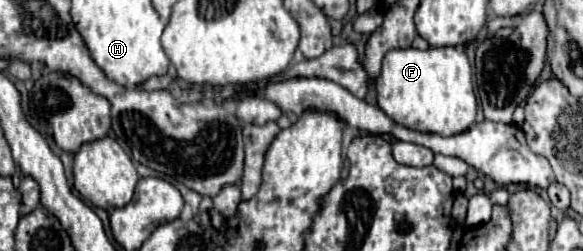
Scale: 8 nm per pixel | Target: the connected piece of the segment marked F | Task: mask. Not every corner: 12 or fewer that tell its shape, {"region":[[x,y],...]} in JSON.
{"region":[[456,47],[394,49],[378,107],[438,135],[476,119],[472,67]]}

